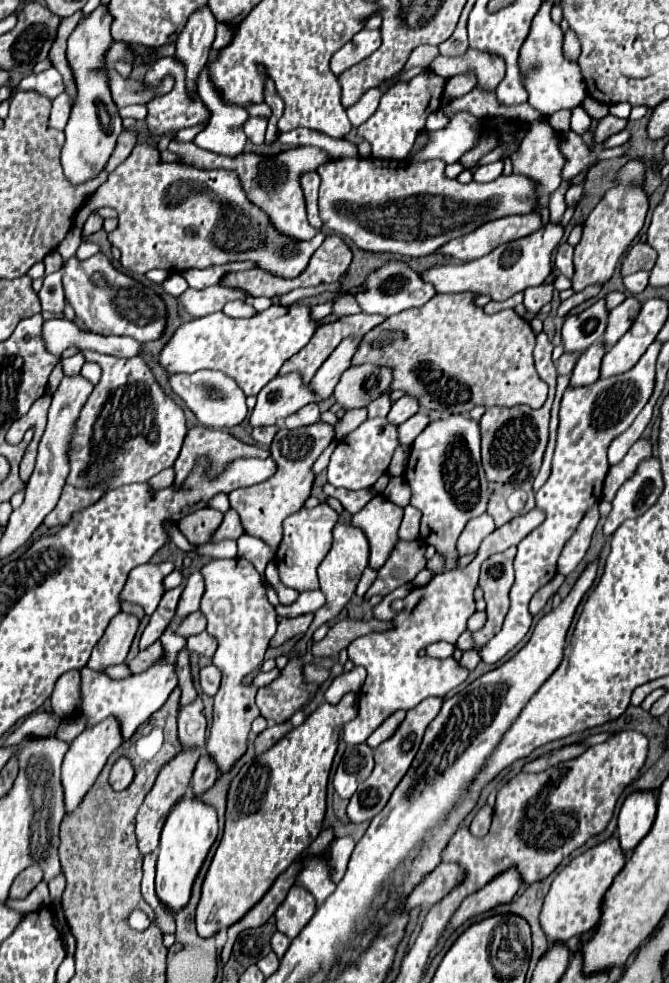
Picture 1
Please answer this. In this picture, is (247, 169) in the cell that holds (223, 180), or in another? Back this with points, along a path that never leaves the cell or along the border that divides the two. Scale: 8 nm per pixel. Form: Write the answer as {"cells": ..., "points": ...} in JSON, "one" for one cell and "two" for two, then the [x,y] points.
{"cells":"two","points":[[187,166],[207,170],[230,170],[237,172],[243,190],[247,193],[249,200],[259,208]]}

